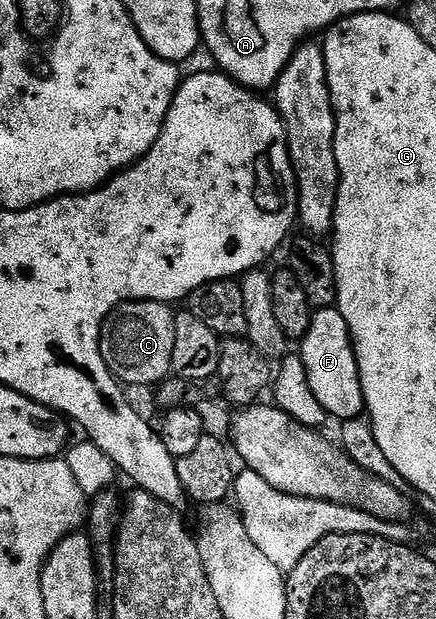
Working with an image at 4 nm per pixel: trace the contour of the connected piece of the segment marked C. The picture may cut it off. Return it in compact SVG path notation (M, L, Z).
M133 300L126 304L119 304L110 313L106 326L100 329L100 349L102 358L108 362L108 367L115 374L121 385L152 384L159 385L169 378L174 358L174 326L176 312L169 305L159 304L157 300Z

